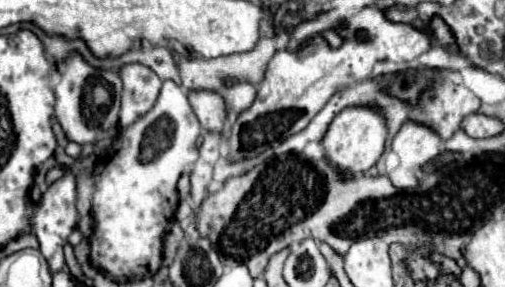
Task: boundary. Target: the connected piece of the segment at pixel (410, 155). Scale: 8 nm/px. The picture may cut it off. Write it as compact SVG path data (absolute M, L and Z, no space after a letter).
M408 119L392 139L392 151L400 157L400 165L388 177L396 187L410 189L418 185L422 165L444 151L444 141L432 127Z

